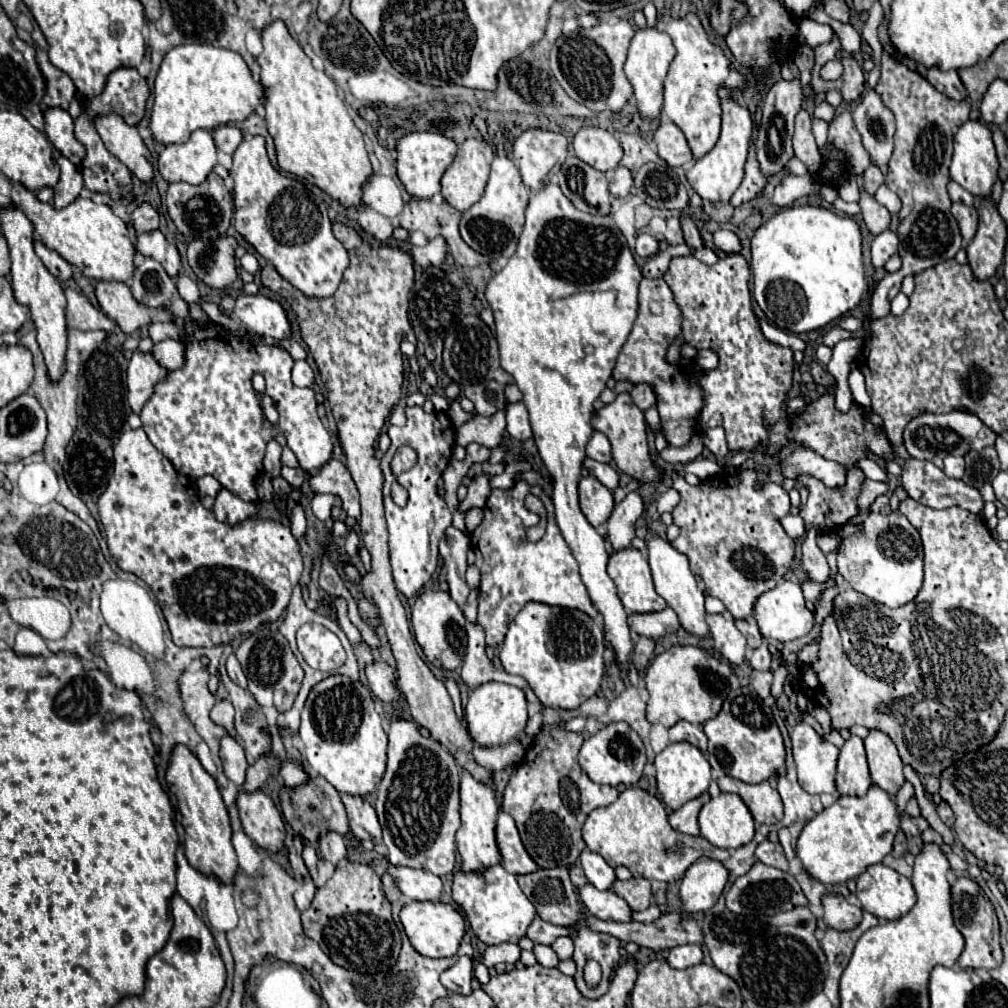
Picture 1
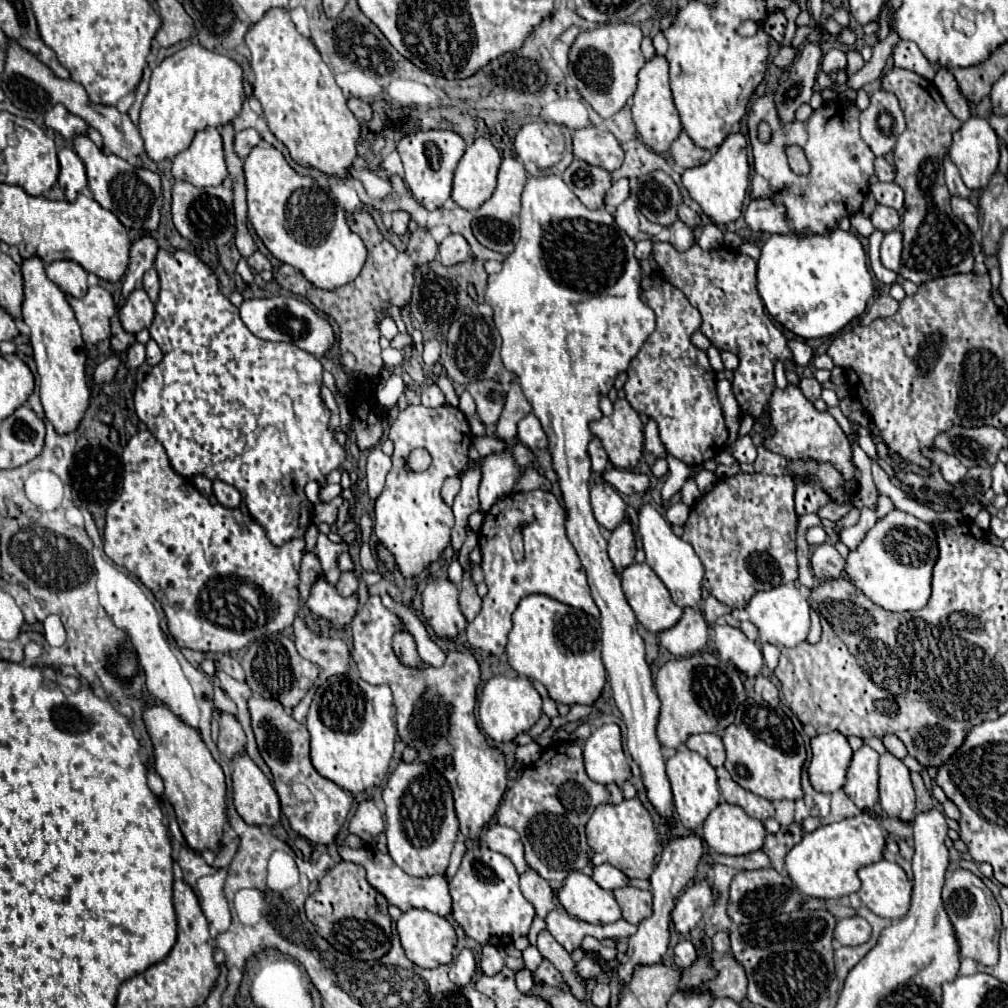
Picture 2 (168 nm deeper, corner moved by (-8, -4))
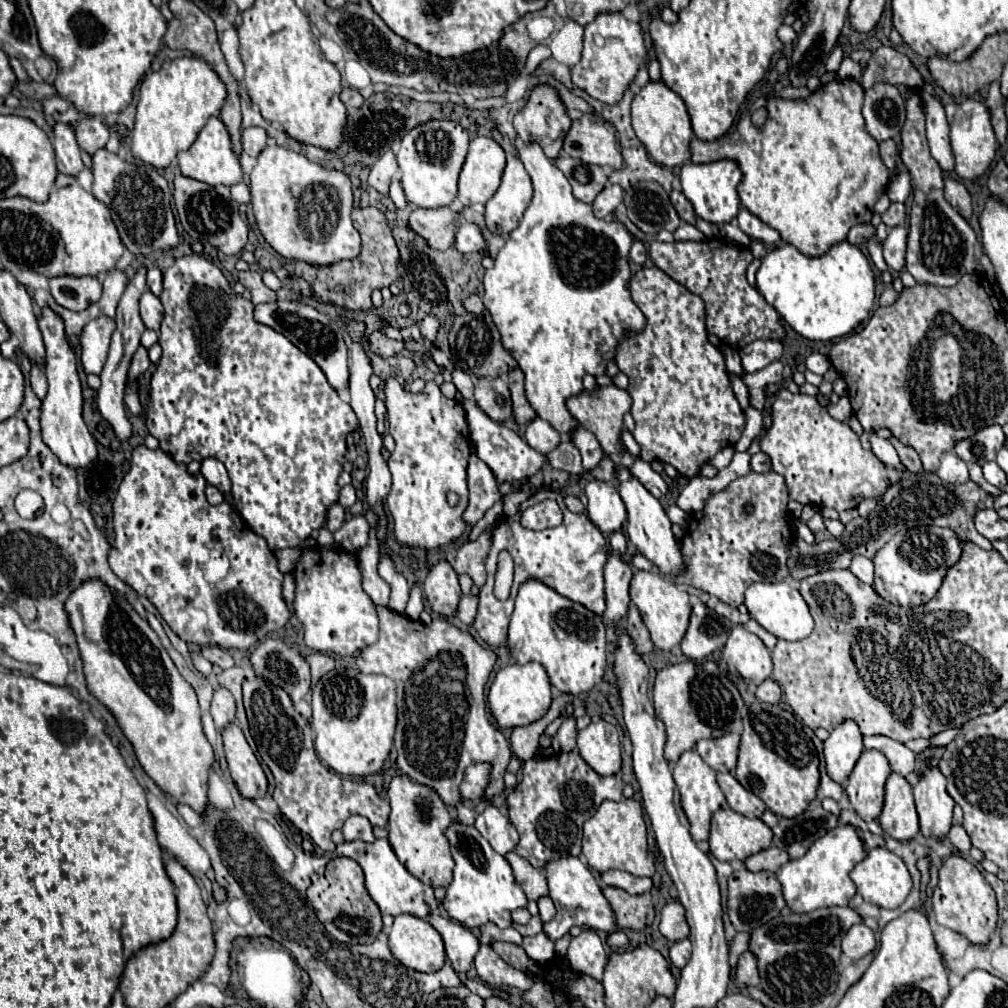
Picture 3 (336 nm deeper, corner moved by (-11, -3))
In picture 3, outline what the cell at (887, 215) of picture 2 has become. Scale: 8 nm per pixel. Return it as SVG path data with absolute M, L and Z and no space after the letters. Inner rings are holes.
M892 203L888 207L888 211L882 215L882 223L892 229L892 227L898 227L898 225L904 225L906 221L906 211L904 211L904 203Z

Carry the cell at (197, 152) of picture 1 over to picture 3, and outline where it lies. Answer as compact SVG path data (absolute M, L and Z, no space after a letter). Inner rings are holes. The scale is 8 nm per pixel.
M212 117L204 129L198 133L198 139L192 143L188 151L178 153L178 165L184 177L208 183L208 185L234 185L242 179L242 167L238 157L234 155L230 147L230 135L224 127L224 123L216 117Z

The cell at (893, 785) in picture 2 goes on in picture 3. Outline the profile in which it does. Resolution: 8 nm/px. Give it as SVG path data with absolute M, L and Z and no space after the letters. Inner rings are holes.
M892 771L886 779L886 797L884 809L880 813L880 825L890 837L900 841L908 841L920 831L912 787L904 775L896 771Z

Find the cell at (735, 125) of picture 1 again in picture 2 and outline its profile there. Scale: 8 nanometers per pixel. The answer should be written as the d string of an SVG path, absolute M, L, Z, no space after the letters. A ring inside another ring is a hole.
M735 132L725 138L725 142L719 146L715 156L707 164L697 168L687 168L681 178L689 196L701 206L703 214L709 216L717 226L721 226L741 216L743 200L749 188L749 172L751 168L747 160L747 138Z

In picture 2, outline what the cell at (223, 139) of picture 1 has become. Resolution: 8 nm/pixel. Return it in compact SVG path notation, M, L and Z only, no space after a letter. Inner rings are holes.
M241 130L235 134L235 152L241 160L249 156L249 152L261 142L261 136L257 130Z

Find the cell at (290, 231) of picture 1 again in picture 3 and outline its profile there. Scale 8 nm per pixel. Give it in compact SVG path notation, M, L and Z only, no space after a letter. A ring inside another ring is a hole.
M268 145L258 155L258 163L250 173L250 193L258 229L282 257L330 267L360 255L360 235L350 219L352 191L344 173L320 167L284 147Z

